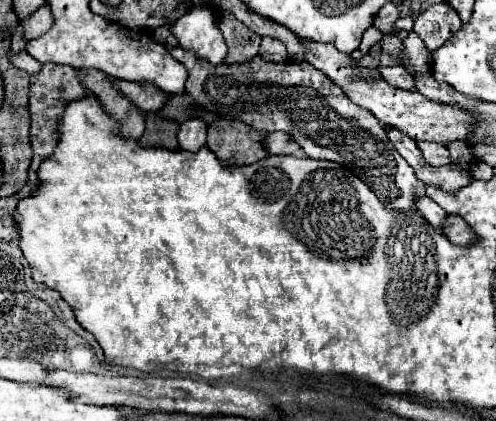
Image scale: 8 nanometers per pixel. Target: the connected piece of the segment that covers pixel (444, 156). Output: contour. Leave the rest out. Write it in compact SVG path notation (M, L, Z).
M418 141L418 147L422 149L422 155L424 159L434 165L434 167L440 167L440 165L446 165L450 163L450 153L444 145L438 145L438 143L424 143L424 141Z

